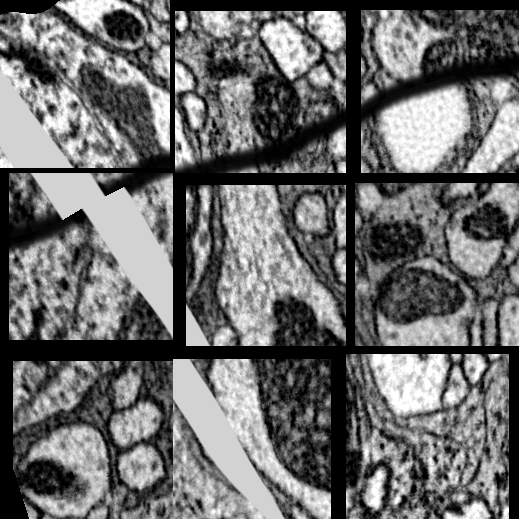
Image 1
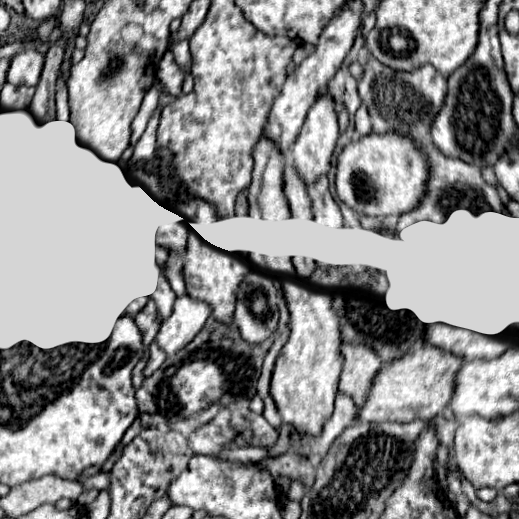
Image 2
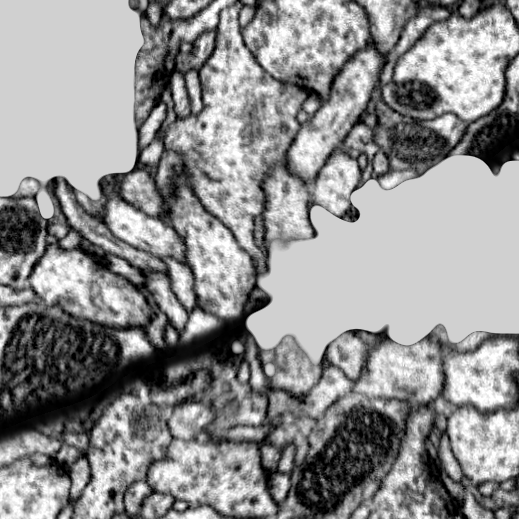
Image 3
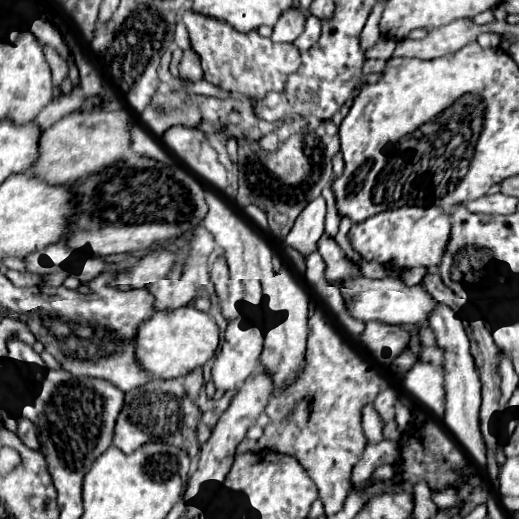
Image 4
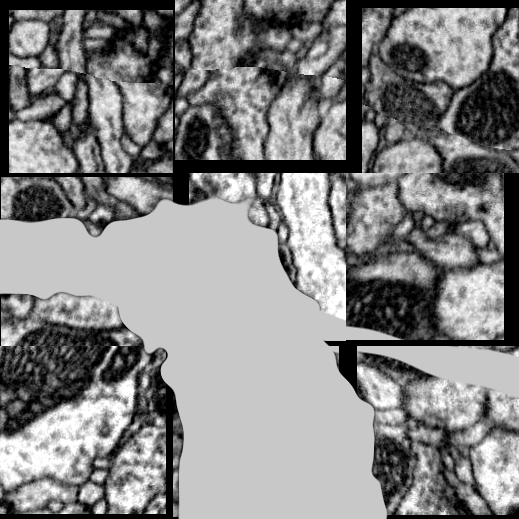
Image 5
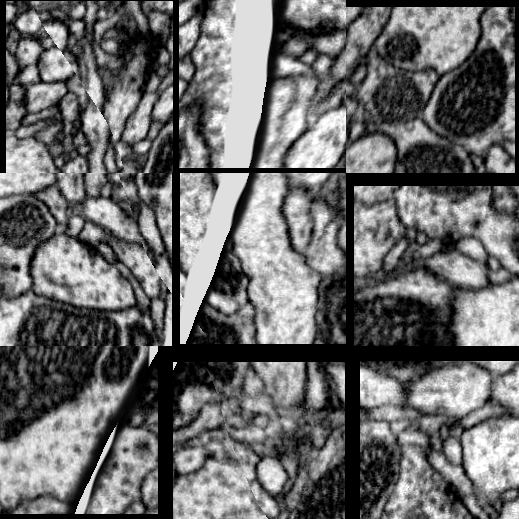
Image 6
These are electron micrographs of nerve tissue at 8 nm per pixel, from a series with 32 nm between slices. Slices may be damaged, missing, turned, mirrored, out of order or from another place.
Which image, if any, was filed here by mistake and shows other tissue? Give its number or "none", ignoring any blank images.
1

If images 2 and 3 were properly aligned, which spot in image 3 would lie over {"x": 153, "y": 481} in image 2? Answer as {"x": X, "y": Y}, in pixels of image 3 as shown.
{"x": 135, "y": 460}

